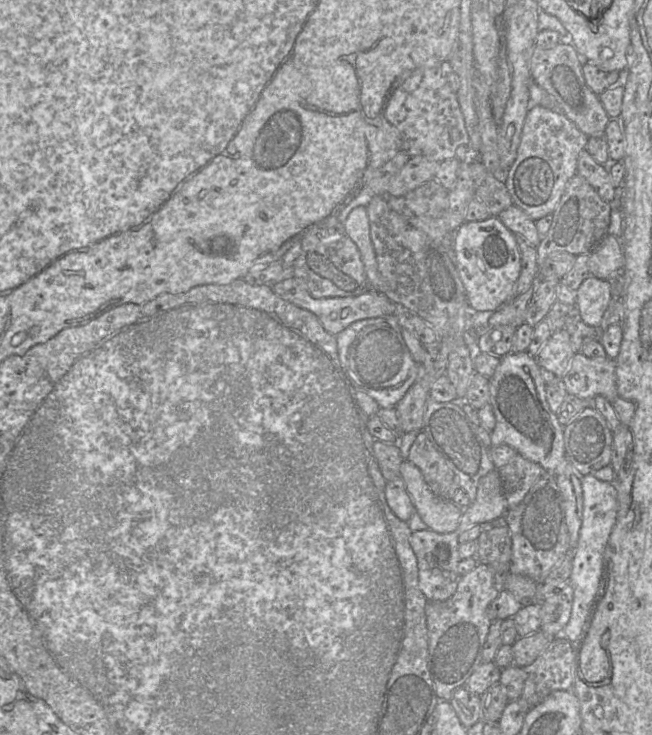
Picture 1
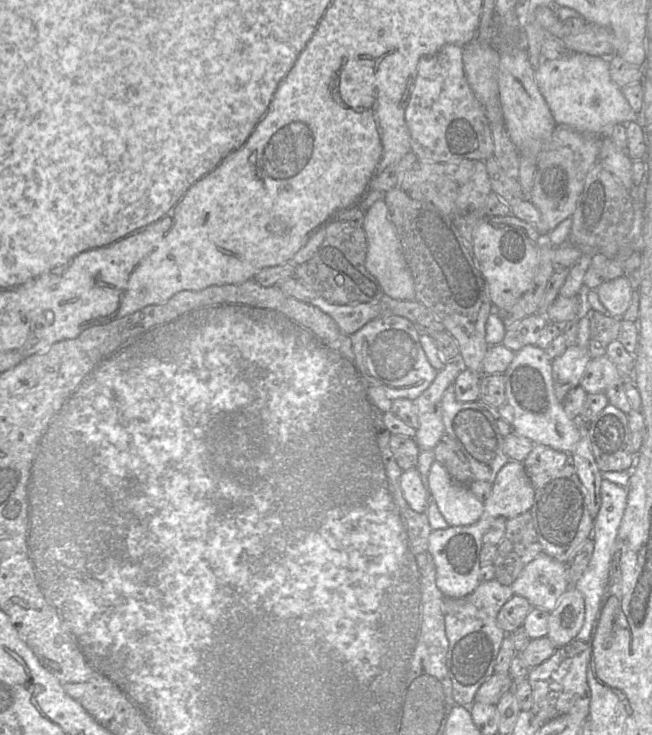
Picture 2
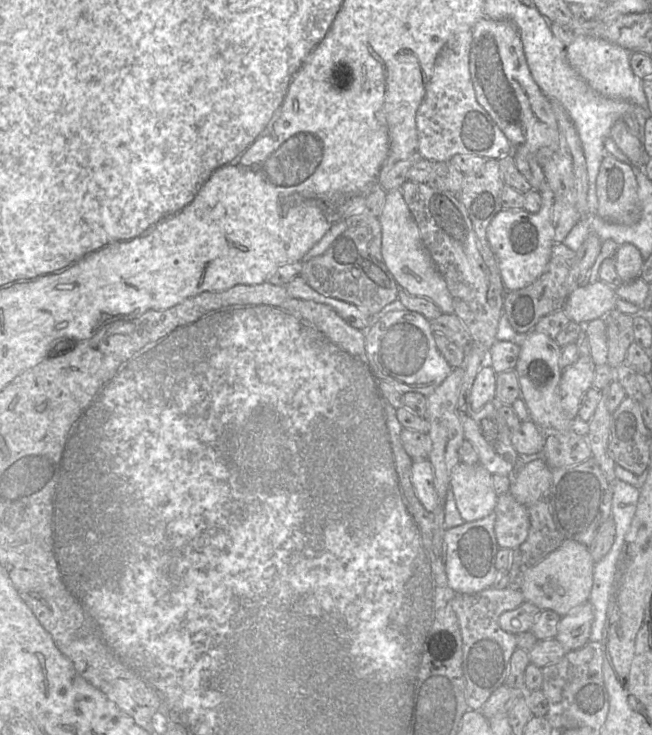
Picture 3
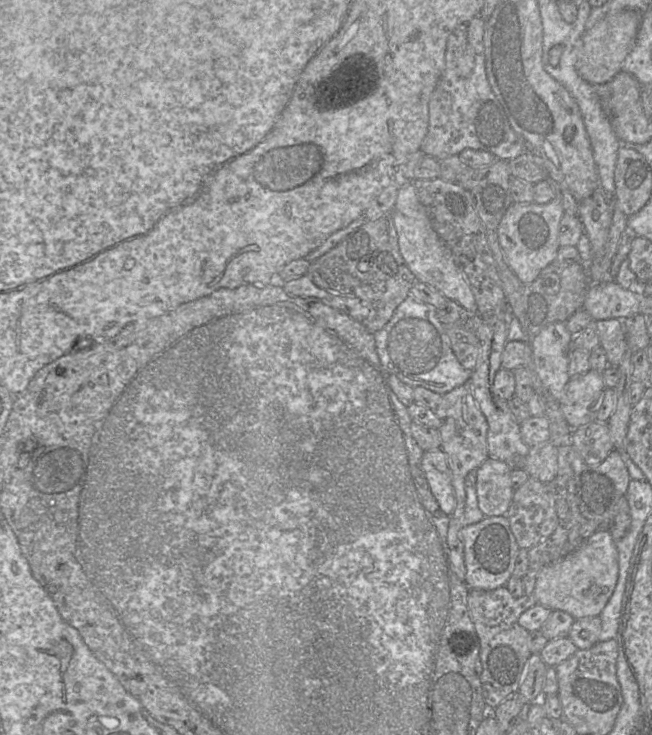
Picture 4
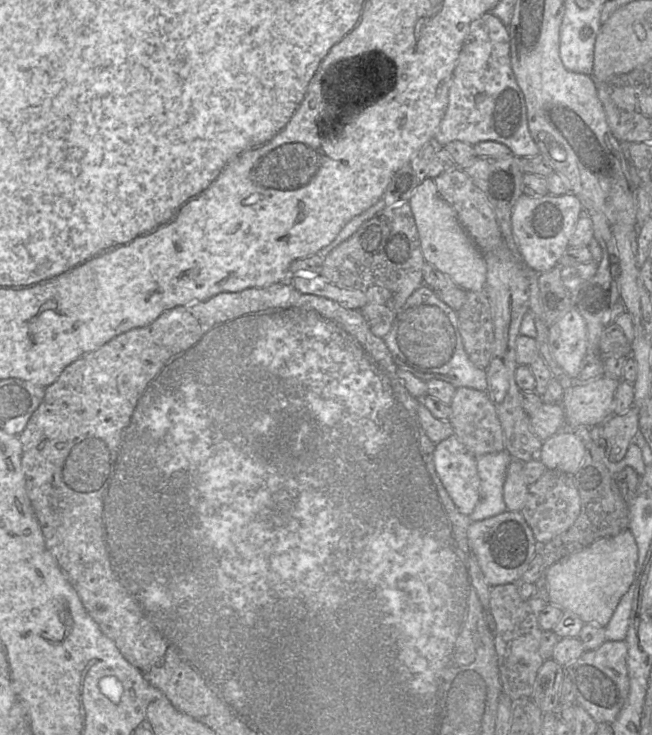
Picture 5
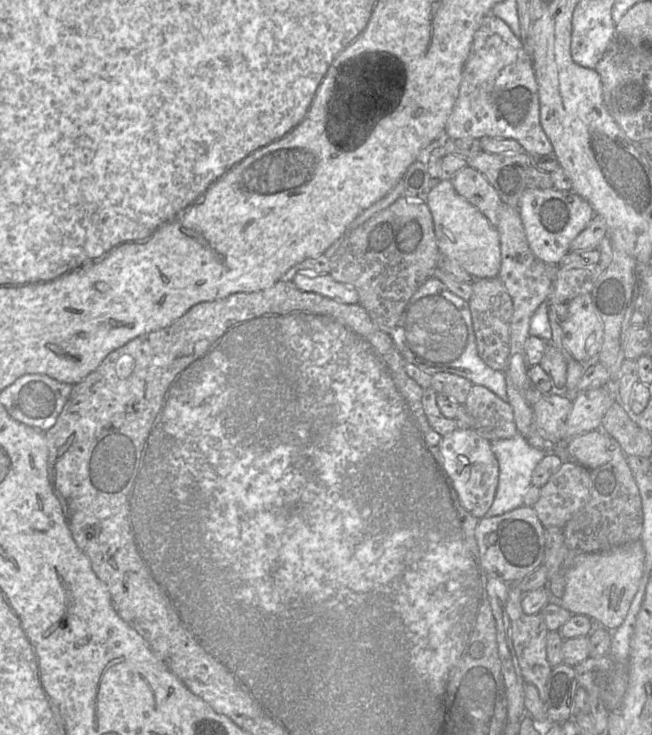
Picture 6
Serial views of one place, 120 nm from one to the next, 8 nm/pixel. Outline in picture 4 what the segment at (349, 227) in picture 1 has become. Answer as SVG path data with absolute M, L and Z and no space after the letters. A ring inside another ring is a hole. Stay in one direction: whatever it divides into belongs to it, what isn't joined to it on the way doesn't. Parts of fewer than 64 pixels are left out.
M413 183L399 189L392 217L400 253L416 280L434 287L464 310L476 312L476 301L468 280L448 247L432 227L427 210L421 204Z

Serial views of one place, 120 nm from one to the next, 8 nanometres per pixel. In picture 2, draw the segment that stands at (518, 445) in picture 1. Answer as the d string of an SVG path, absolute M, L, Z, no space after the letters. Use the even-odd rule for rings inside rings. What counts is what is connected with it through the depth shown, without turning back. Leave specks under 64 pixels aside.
M535 344L522 347L515 353L504 376L506 405L512 411L512 432L529 438L535 445L546 445L573 456L582 438L579 422L564 411L556 398L552 359L545 348Z

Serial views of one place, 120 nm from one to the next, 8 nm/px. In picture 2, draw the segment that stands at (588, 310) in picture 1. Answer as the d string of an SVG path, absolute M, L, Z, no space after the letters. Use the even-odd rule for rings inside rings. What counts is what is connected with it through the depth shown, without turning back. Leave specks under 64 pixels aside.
M625 276L605 281L588 292L590 308L612 317L622 318L630 307L634 292L630 280Z

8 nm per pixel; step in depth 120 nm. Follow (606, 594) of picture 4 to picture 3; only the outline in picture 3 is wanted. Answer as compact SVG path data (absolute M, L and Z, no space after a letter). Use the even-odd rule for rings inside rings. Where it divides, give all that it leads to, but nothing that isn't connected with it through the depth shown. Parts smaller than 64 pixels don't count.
M565 540L556 550L525 573L520 592L526 601L540 610L551 610L564 616L573 608L589 602L595 564L588 545Z

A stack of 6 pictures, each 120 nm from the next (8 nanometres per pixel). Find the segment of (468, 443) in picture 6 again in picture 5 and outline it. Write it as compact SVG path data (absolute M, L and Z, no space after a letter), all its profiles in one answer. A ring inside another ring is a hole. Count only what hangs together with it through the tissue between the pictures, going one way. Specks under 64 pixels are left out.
M451 435L436 444L436 472L458 510L469 516L480 500L477 457Z

